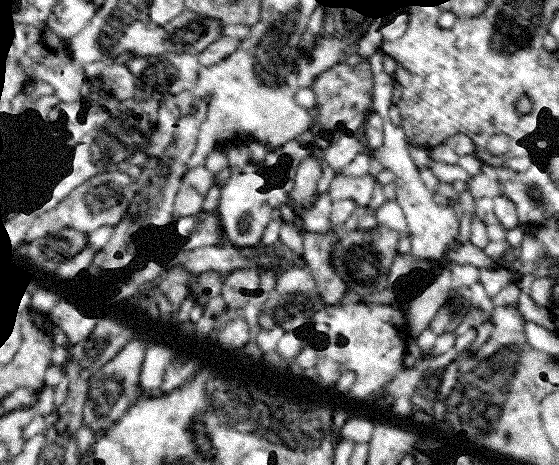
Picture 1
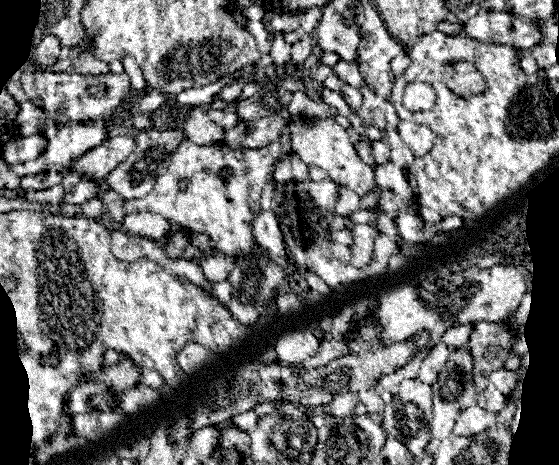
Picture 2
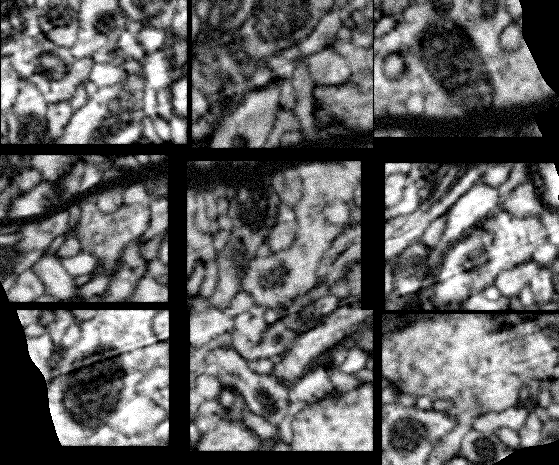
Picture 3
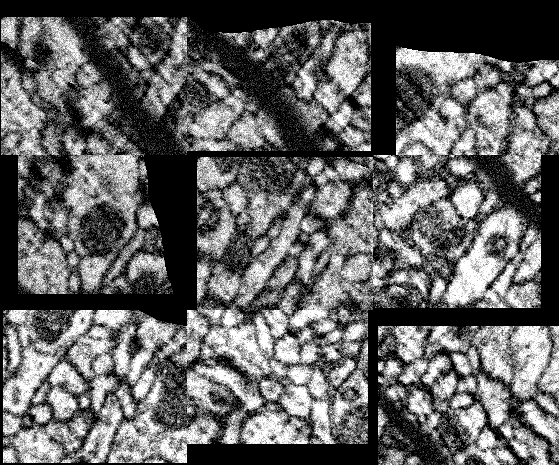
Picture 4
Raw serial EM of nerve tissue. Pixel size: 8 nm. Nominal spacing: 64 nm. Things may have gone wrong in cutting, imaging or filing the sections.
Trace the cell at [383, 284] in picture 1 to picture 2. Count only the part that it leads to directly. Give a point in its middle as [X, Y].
[303, 213]

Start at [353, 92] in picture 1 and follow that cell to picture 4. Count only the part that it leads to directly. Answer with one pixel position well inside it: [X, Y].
[41, 449]

